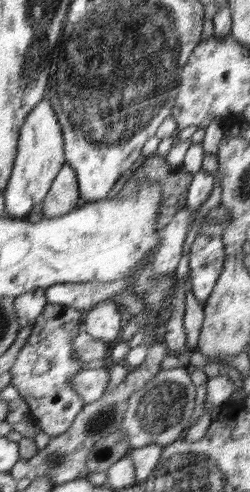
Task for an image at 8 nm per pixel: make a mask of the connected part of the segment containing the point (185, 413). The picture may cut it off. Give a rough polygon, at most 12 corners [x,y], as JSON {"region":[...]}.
{"region":[[188,367],[160,369],[127,398],[132,449],[172,444],[194,414]]}

